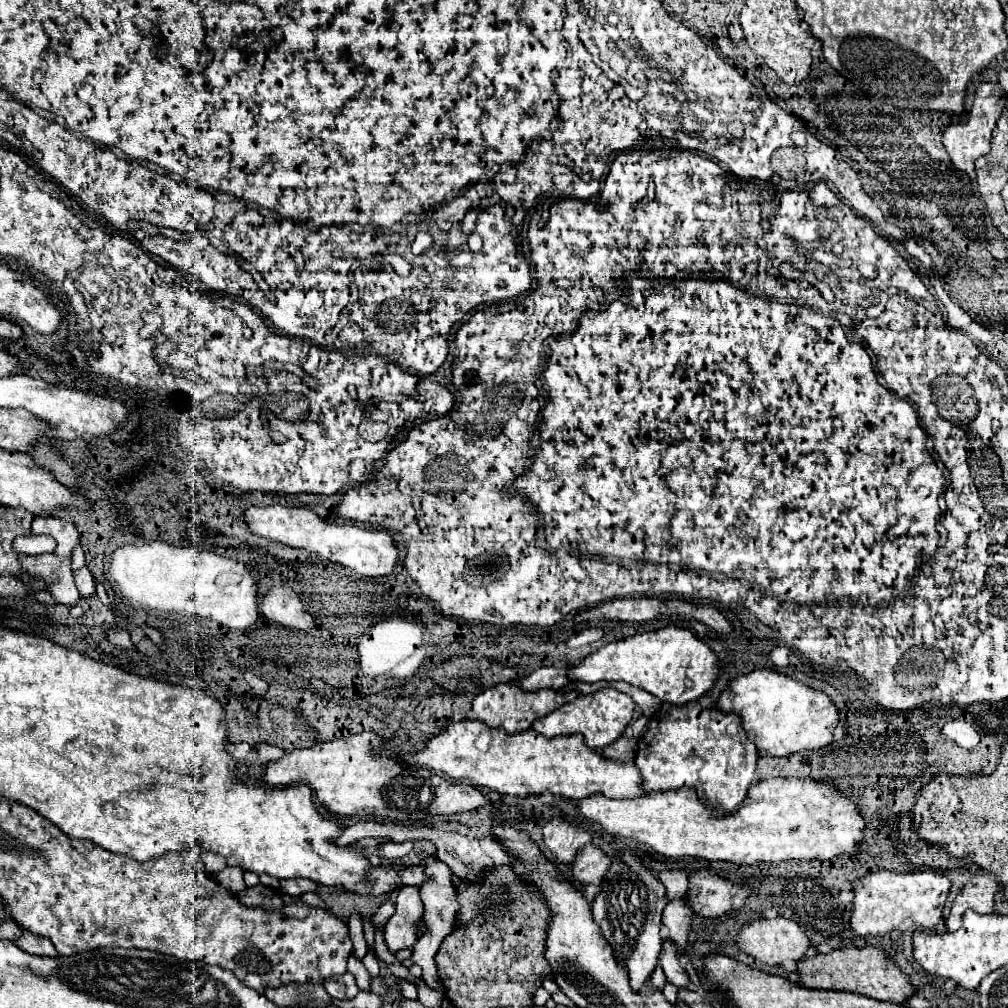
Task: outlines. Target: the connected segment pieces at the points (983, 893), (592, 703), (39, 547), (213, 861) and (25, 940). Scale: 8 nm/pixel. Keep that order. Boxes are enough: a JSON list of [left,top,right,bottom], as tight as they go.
[[947,874,997,932],[533,688,635,750],[13,534,56,555],[203,852,227,876],[17,930,57,956]]

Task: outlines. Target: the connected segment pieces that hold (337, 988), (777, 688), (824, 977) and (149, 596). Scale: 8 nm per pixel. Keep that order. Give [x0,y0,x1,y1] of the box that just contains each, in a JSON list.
[[323,972,359,1000],[717,670,839,756],[795,946,913,1004],[109,542,261,628]]

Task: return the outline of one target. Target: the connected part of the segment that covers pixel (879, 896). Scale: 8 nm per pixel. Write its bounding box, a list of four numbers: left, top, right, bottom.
[851,870,951,936]

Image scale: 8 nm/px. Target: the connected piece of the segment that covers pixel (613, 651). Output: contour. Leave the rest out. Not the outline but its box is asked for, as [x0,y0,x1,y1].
[567,626,717,704]

